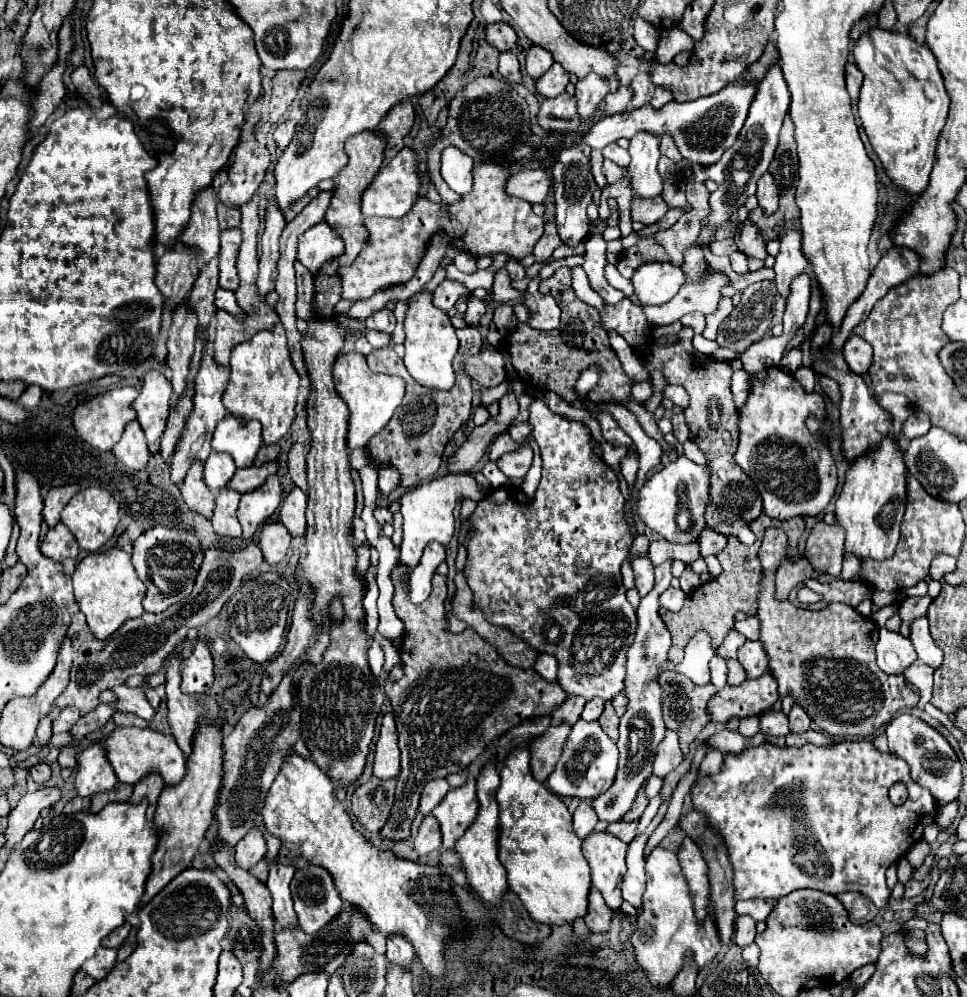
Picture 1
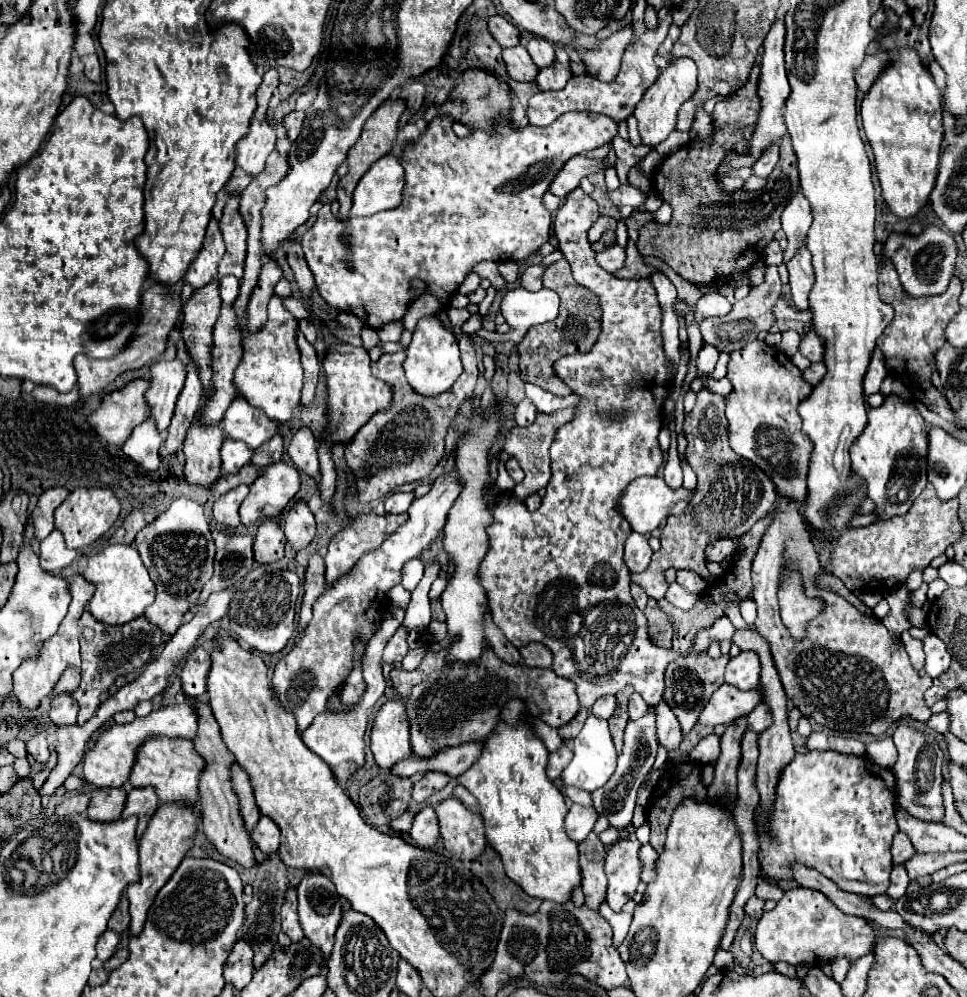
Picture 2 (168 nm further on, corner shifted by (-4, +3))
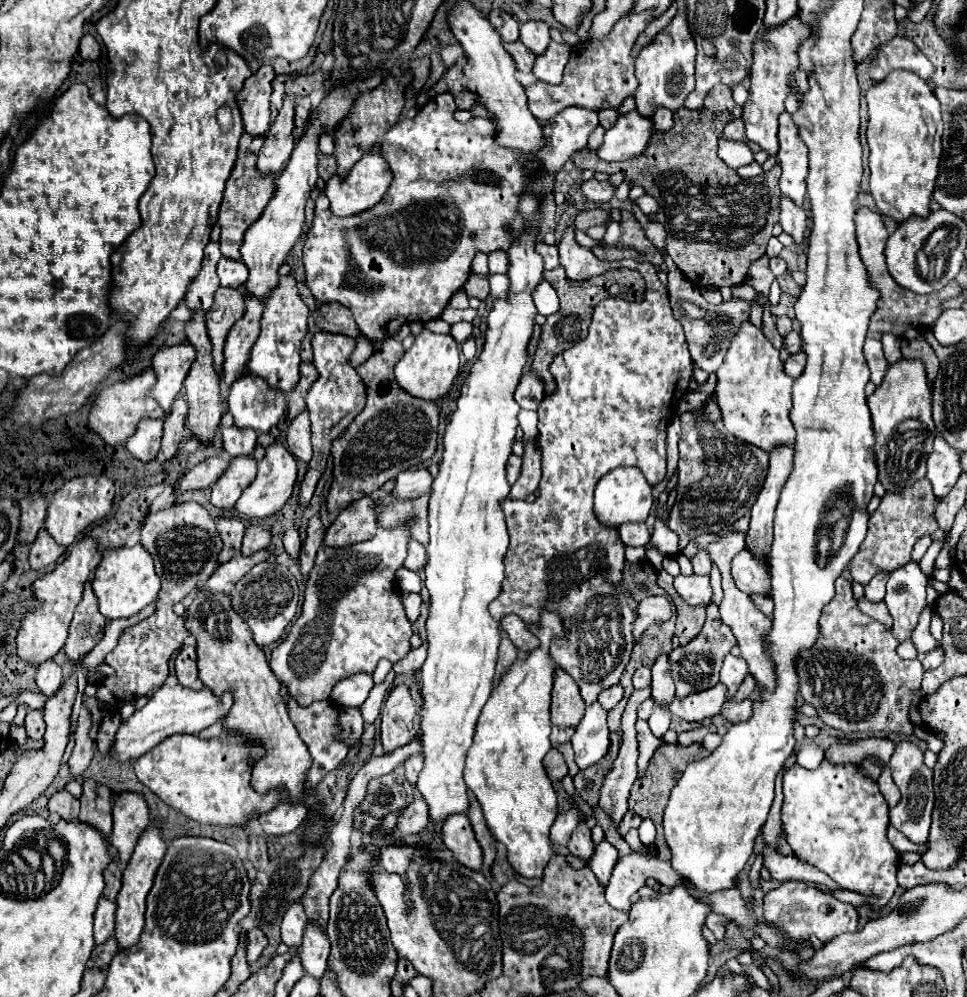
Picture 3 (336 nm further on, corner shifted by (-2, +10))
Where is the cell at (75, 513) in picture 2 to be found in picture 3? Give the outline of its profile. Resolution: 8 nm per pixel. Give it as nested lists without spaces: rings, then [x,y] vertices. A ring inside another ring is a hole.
[[[77,476],[53,494],[53,500],[47,506],[45,530],[53,536],[53,540],[59,546],[71,546],[75,542],[75,538],[87,526],[109,516],[113,496],[115,496],[115,488],[113,488],[111,478],[107,478],[107,476]]]

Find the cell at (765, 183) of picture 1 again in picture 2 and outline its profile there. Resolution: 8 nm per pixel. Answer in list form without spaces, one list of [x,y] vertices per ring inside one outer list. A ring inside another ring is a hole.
[[[779,145],[767,147],[767,151],[761,155],[761,159],[753,167],[755,175],[757,177],[769,177],[771,171],[773,171],[773,167],[775,167],[775,163],[777,163],[777,159],[779,159]]]

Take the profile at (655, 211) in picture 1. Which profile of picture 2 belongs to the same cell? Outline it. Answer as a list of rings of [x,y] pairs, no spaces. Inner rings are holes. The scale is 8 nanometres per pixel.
[[[625,183],[625,185],[621,185],[617,191],[609,193],[609,199],[611,199],[617,207],[631,205],[633,209],[643,209],[647,195],[645,195],[641,189],[633,187],[631,183]]]

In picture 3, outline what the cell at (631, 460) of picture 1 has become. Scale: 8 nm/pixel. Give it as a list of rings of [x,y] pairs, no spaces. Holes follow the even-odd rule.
[[[645,522],[641,524],[621,524],[619,526],[619,536],[621,542],[627,546],[645,546],[649,540],[649,530]]]

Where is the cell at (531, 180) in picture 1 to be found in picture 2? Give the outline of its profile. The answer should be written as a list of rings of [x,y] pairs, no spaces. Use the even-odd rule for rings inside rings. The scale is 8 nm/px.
[[[585,155],[571,157],[571,159],[563,165],[563,169],[559,171],[559,175],[555,175],[555,179],[551,181],[549,193],[565,199],[565,195],[567,195],[571,189],[579,187],[579,181],[581,181],[585,175],[589,175],[589,173],[601,169],[601,167],[603,167],[601,161],[587,159]]]

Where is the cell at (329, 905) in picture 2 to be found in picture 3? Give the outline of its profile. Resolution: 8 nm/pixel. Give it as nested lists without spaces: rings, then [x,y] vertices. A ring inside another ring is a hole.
[[[307,924],[299,954],[301,954],[303,968],[309,976],[319,980],[325,974],[327,958],[329,958],[329,946],[331,944],[329,944],[327,934],[321,928],[317,928],[315,924]]]

